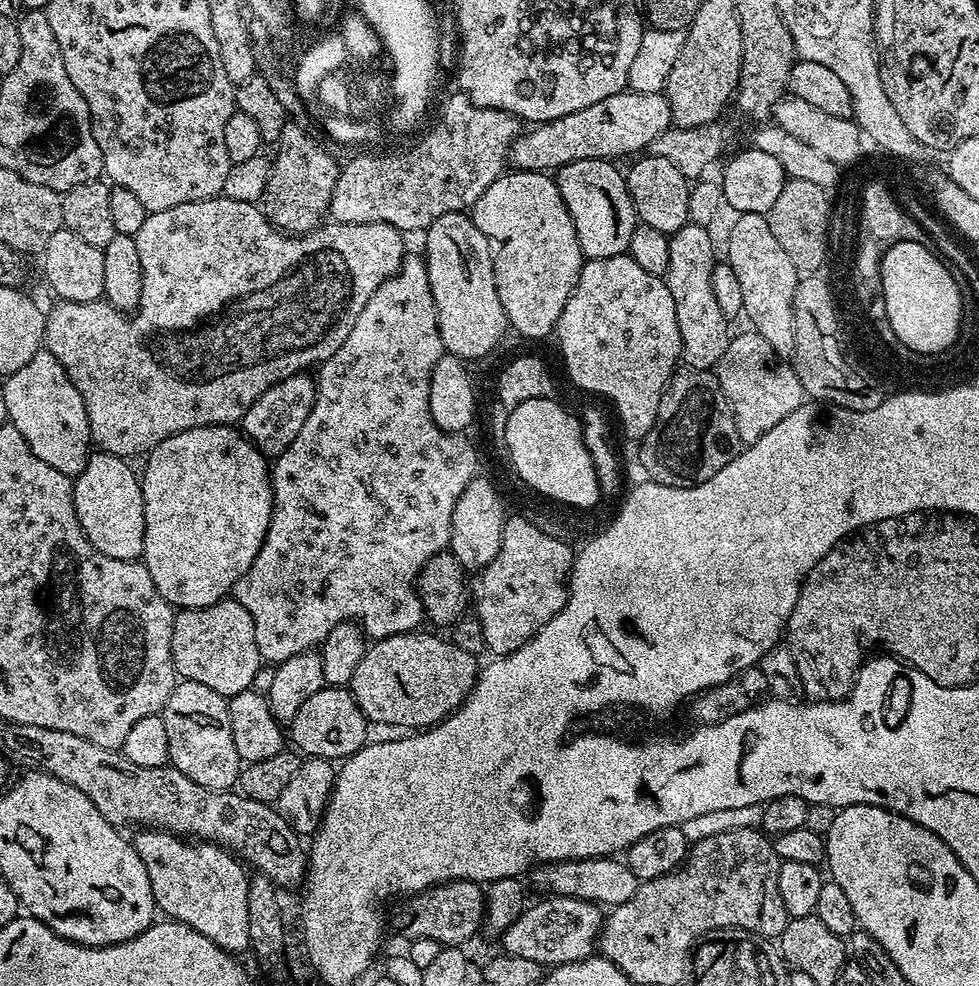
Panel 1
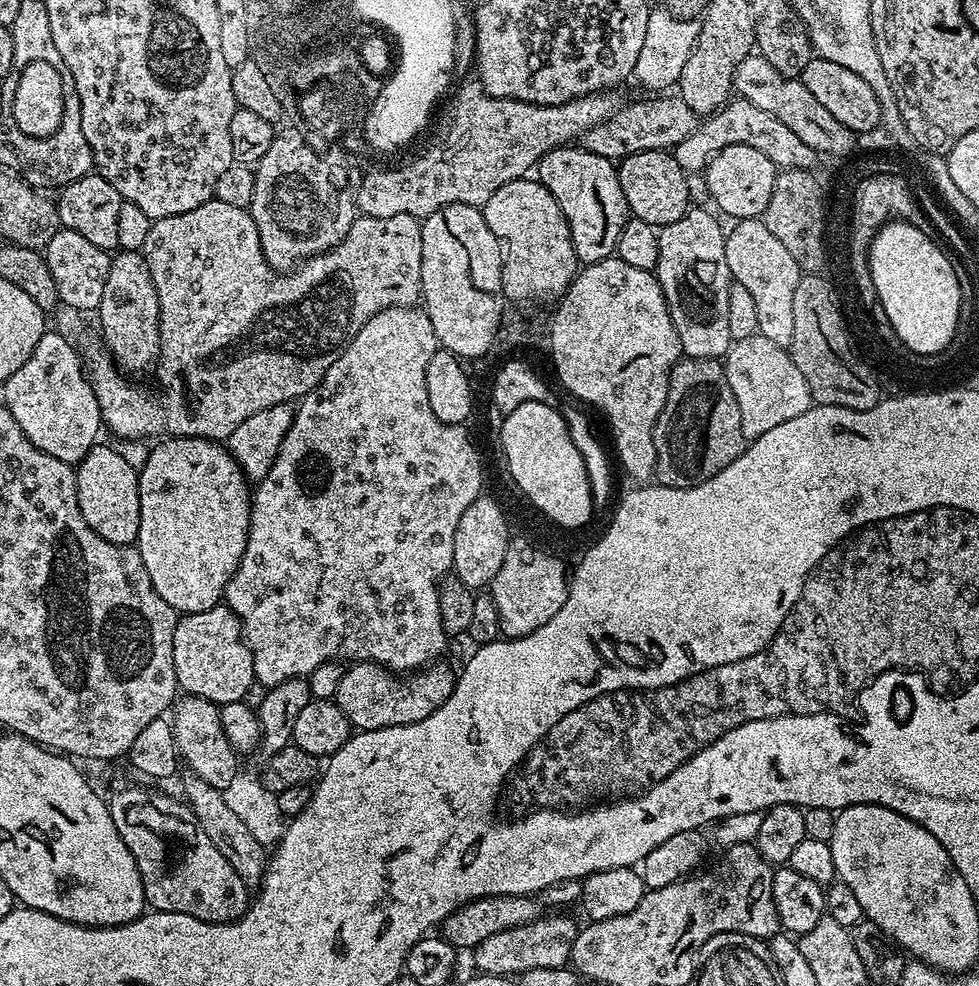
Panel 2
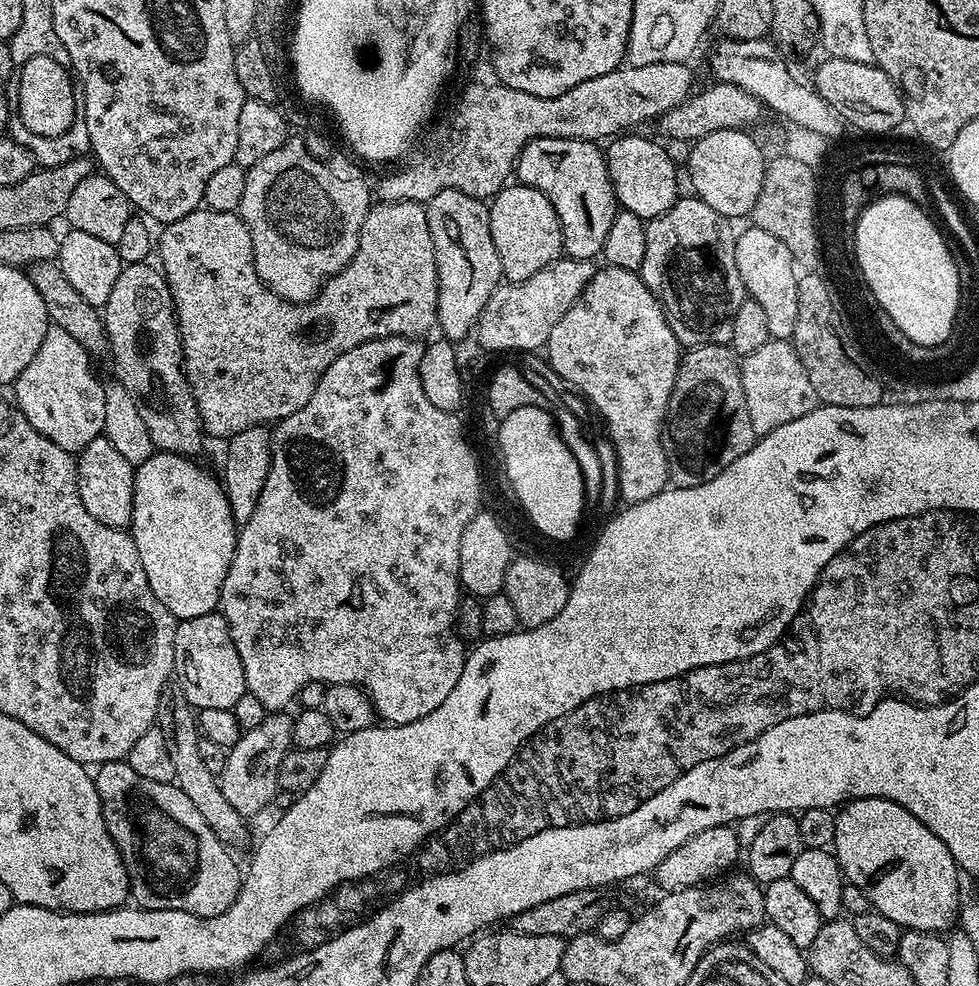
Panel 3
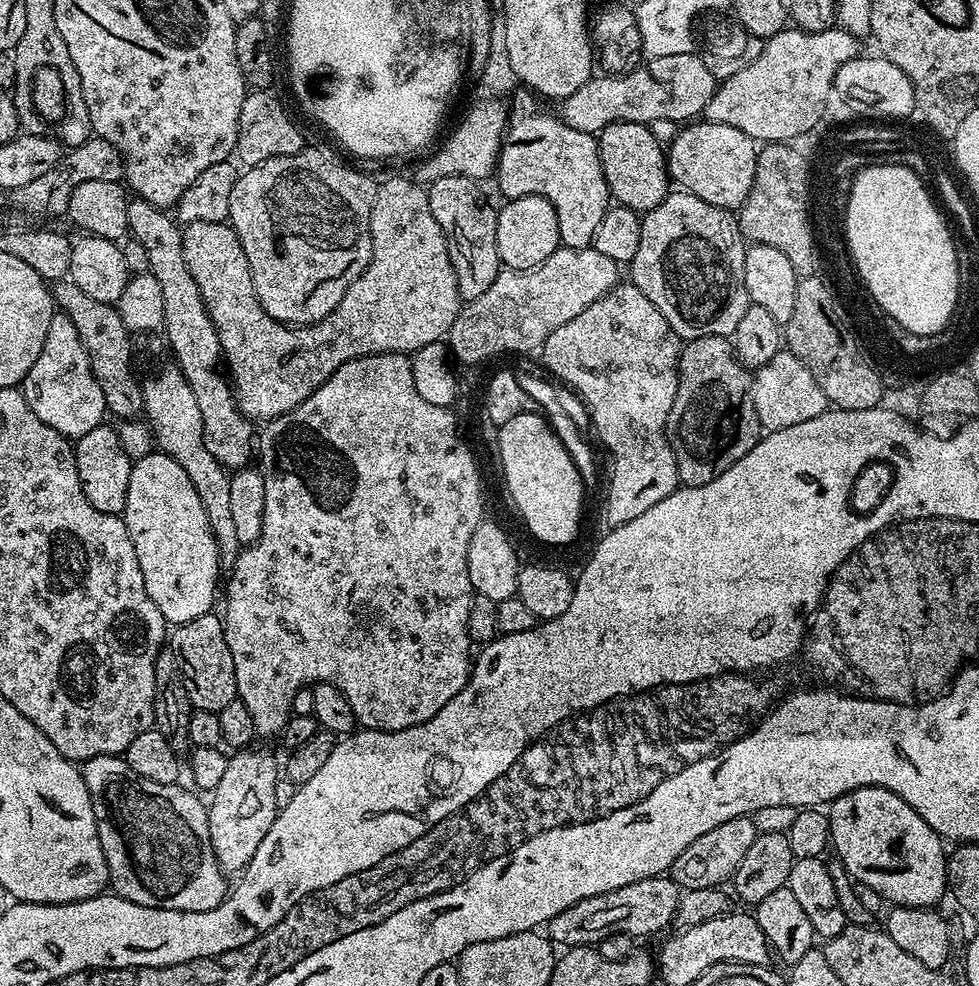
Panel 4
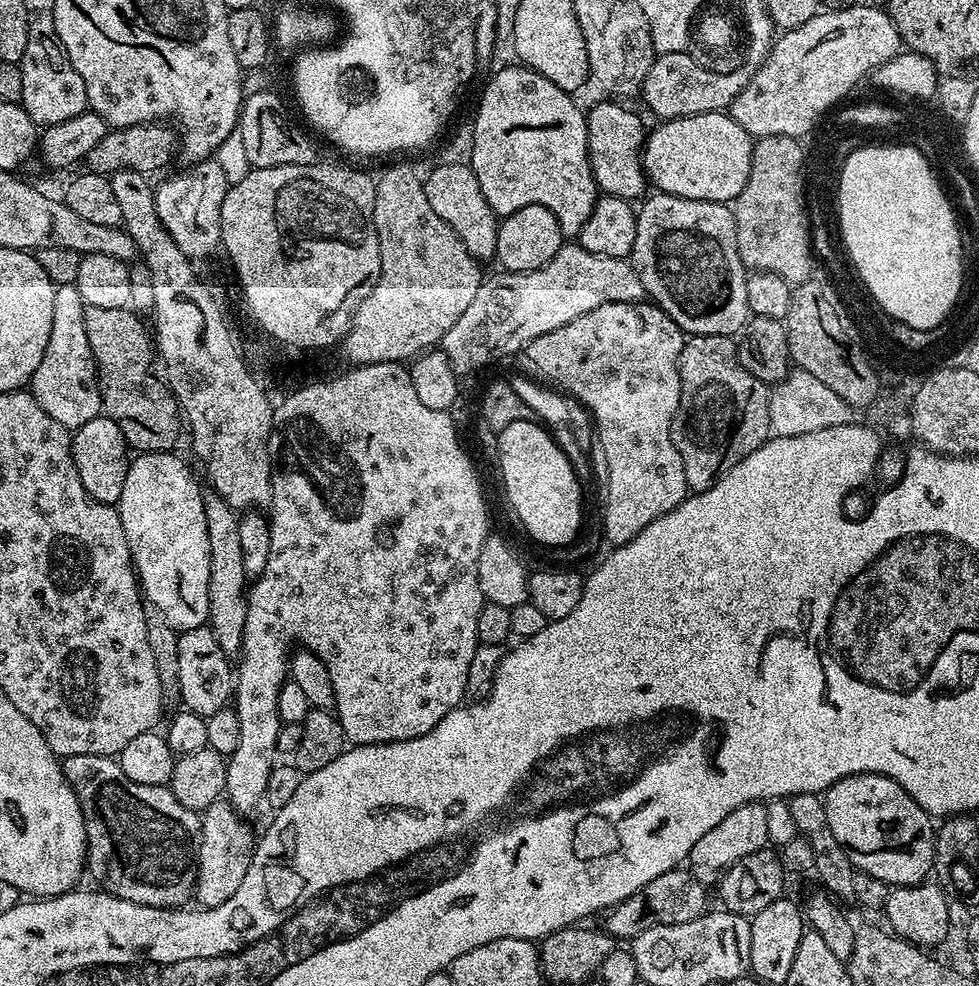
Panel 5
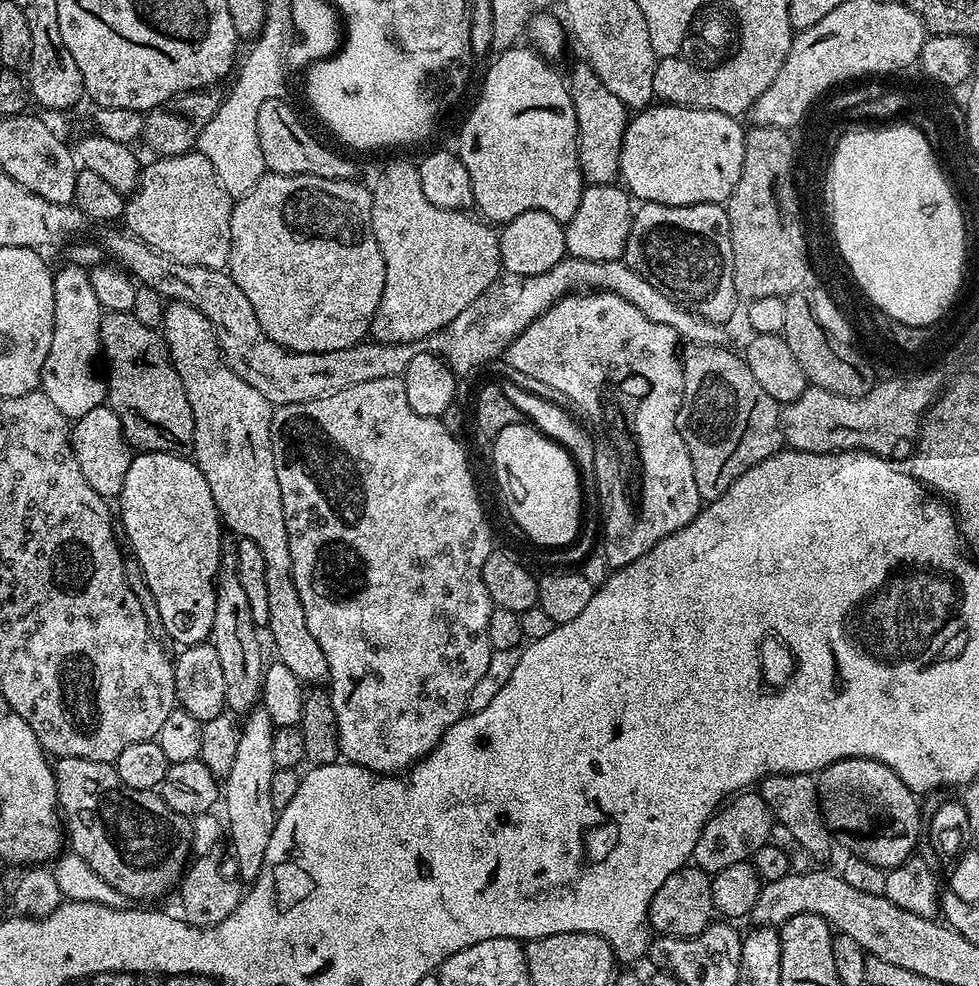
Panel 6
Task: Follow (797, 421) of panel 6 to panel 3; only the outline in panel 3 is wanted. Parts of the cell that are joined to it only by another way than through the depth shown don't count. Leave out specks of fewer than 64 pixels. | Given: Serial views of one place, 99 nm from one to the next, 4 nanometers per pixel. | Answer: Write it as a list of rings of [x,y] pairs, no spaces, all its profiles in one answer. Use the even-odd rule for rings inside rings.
[[[769,338],[758,350],[743,357],[739,366],[746,410],[750,410],[750,422],[757,437],[786,426],[786,422],[794,422],[794,418],[802,418],[802,414],[810,414],[818,406],[814,386],[810,386],[810,378],[789,341]]]

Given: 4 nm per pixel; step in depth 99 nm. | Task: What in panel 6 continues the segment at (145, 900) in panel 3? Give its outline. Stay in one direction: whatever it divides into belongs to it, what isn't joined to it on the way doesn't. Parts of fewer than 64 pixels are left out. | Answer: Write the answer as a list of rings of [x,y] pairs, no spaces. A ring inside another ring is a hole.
[[[61,756],[55,761],[56,803],[62,817],[66,840],[72,843],[71,855],[82,858],[102,882],[110,882],[132,902],[148,902],[164,896],[175,889],[192,852],[192,820],[178,814],[162,802],[159,791],[134,790],[118,778],[115,767],[106,762],[90,762],[90,758]]]

